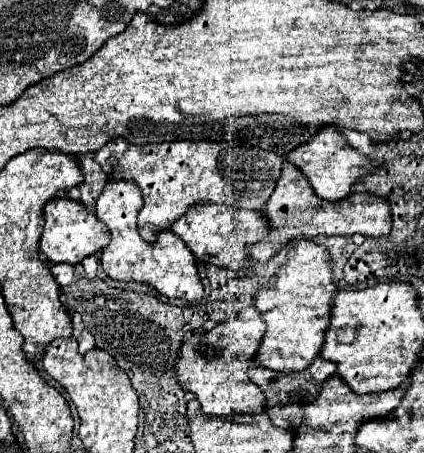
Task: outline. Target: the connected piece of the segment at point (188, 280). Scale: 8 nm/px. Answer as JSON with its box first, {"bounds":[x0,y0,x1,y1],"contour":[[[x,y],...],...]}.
{"bounds":[95,179,203,301],"contour":[[[107,179],[97,205],[95,215],[101,223],[107,225],[107,231],[111,235],[111,241],[105,249],[101,249],[99,259],[103,271],[121,281],[141,281],[149,283],[157,291],[161,291],[167,297],[181,297],[185,301],[197,301],[203,297],[203,285],[197,275],[195,257],[187,249],[187,245],[177,237],[173,231],[163,231],[157,235],[155,243],[147,243],[139,235],[137,227],[137,215],[143,207],[141,189],[135,181],[125,179]]]}

